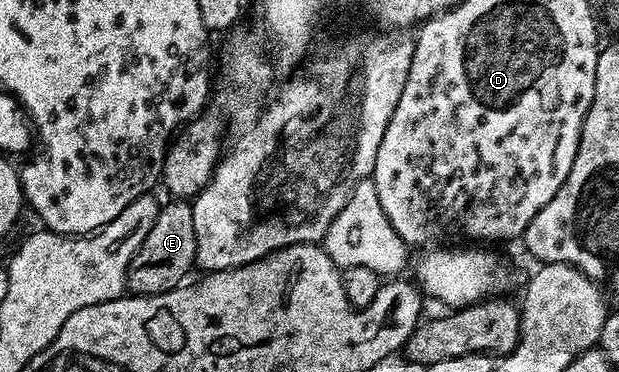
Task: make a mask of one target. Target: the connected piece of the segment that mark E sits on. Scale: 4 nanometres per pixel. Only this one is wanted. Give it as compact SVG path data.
M169 199L157 210L157 218L147 231L147 239L137 248L129 264L127 289L130 294L150 297L178 288L195 269L195 219L193 207L185 199Z

